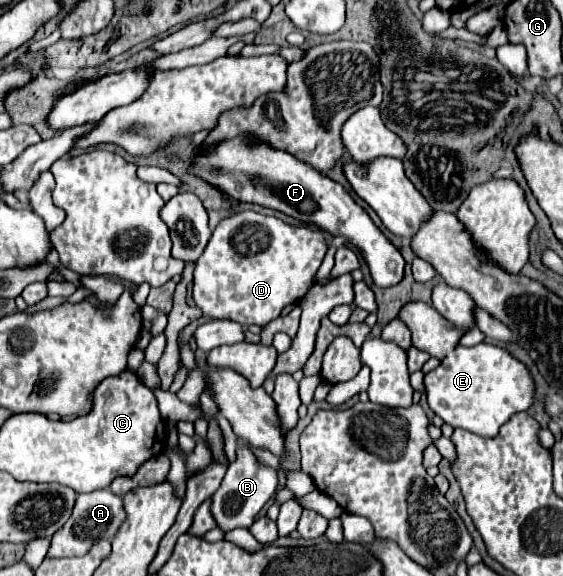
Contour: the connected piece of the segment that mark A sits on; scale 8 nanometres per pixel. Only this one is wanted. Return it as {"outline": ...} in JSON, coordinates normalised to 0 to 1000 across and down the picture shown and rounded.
{"outline":[[[179,849],[165,852],[155,859],[137,859],[130,894],[123,905],[91,932],[91,946],[83,957],[87,970],[105,970],[105,967],[133,967],[133,964],[151,964],[165,943],[176,943],[179,936],[201,936],[211,922],[211,915],[222,905],[222,884],[218,870],[211,859],[204,859],[197,849]]]}

